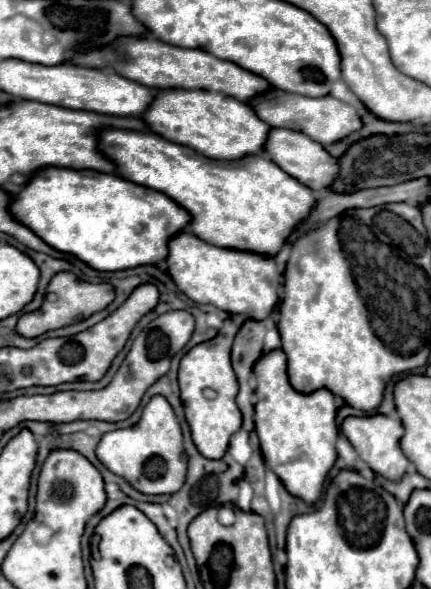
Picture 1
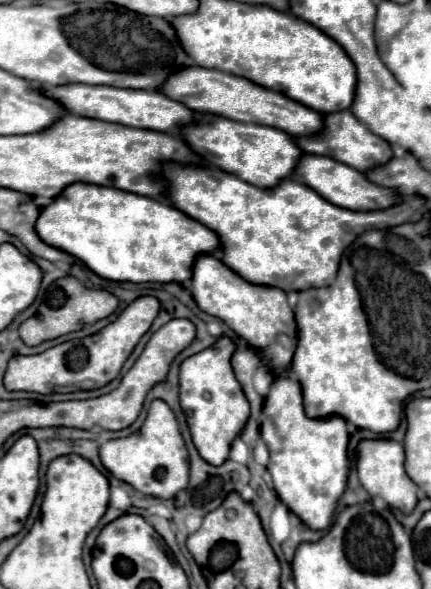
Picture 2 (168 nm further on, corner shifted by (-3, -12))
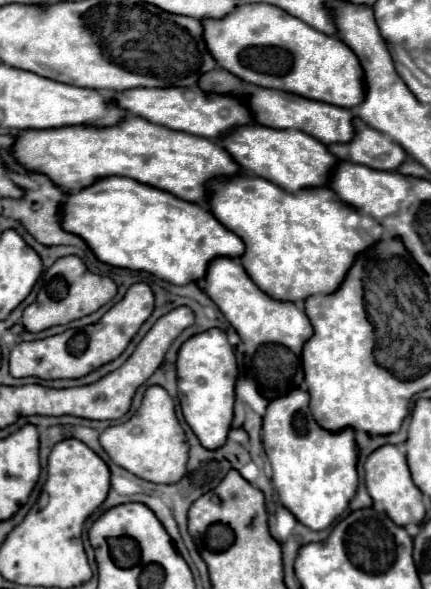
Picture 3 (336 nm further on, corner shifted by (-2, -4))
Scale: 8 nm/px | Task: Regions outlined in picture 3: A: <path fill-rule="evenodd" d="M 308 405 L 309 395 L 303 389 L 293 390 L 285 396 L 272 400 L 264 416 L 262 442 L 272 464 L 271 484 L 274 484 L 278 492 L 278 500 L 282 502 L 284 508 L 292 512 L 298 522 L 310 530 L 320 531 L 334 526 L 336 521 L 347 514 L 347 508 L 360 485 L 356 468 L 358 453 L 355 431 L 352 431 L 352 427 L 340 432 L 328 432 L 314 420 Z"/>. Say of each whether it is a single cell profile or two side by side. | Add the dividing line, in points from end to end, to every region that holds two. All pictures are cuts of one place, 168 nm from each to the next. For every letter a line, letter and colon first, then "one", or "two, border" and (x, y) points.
A: one

